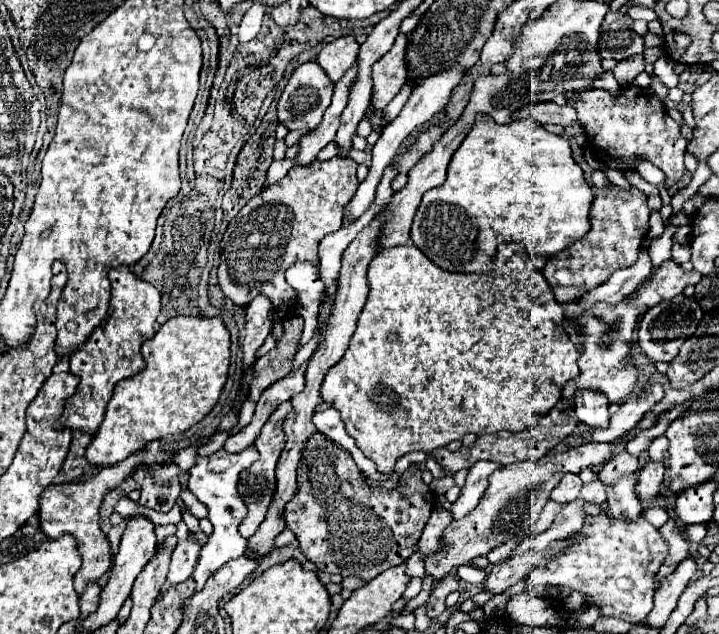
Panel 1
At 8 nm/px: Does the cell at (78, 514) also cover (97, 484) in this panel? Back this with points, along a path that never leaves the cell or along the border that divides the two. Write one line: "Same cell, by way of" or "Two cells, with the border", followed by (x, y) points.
Same cell, by way of (91, 505)

